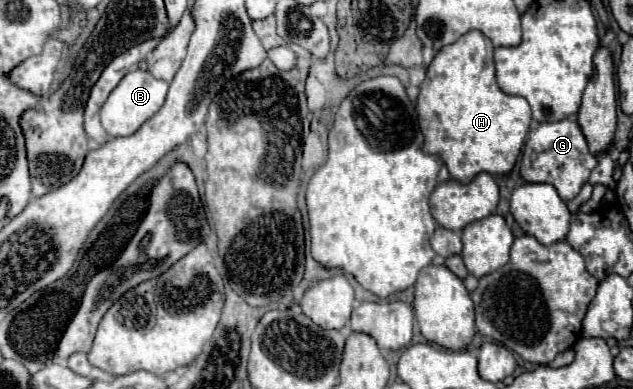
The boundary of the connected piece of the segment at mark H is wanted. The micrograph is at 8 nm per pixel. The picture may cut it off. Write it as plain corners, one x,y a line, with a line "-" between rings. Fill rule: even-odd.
481,31
465,33
455,43
441,47
441,51
433,57
431,65
427,67
427,77
421,85
421,93
417,97
417,115
419,127
425,135
423,151
439,155
445,161
451,177
461,183
469,183
481,171
491,175
509,173
521,153
531,125
529,103
519,95
507,95
499,89
495,81
493,45

